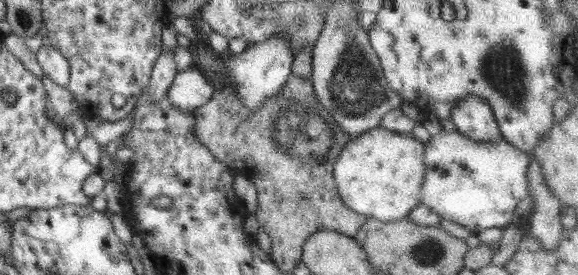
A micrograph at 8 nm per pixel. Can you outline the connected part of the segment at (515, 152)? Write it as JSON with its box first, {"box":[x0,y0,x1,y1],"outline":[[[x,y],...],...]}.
{"box":[421,129,535,235],"outline":[[[443,129],[432,135],[425,144],[423,161],[426,168],[421,188],[421,204],[439,214],[442,219],[457,222],[476,235],[487,228],[502,229],[509,224],[521,224],[526,228],[524,230],[526,232],[535,208],[529,191],[528,178],[526,178],[531,160],[530,155],[523,153],[503,138],[483,143],[472,140],[458,131],[449,132]]]}

